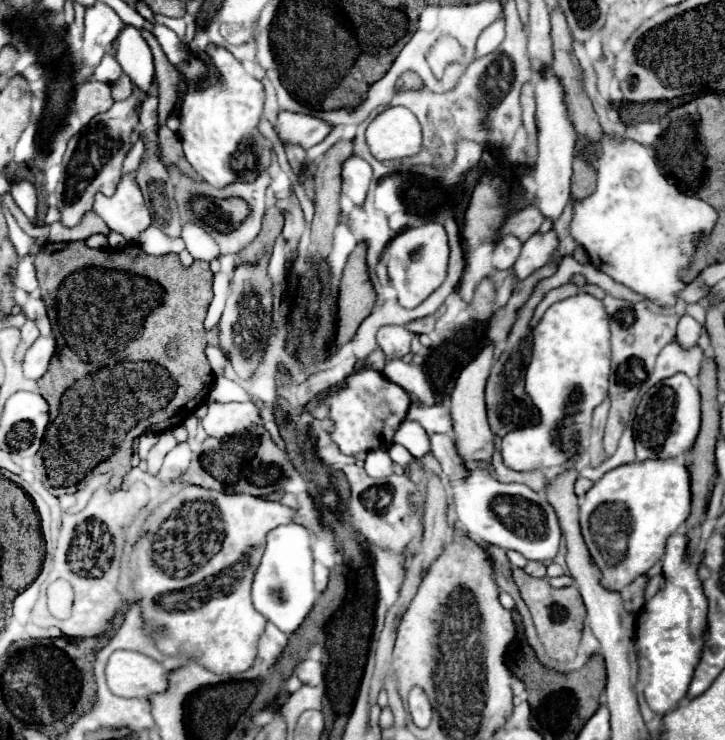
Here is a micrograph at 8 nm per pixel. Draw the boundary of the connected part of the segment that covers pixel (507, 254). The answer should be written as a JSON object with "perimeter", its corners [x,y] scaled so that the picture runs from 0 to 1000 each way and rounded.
{"perimeter":[[[701,318],[701,320],[692,320],[690,328],[684,328],[684,339],[681,339],[681,350],[679,350],[679,358],[684,364],[703,364],[712,350],[717,347],[717,339],[720,339],[720,326],[709,318]]]}

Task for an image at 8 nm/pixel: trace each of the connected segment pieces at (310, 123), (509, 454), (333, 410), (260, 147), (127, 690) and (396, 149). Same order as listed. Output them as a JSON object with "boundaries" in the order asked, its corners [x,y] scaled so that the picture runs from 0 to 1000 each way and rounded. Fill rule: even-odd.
{"boundaries":[[[[389,150],[383,155],[381,174],[383,174],[386,191],[403,191],[425,201],[441,193],[458,177],[458,166],[447,164],[444,158],[428,155],[428,153]]],[[[797,396],[778,407],[764,409],[750,423],[748,434],[734,445],[734,482],[726,499],[723,528],[742,553],[742,569],[720,580],[703,582],[692,591],[692,620],[709,636],[739,636],[745,631],[756,634],[800,634],[803,620],[811,612],[811,599],[817,588],[819,553],[833,545],[839,534],[841,509],[841,439],[833,409],[811,396]]],[[[502,493],[483,504],[474,515],[450,526],[441,536],[444,547],[455,550],[455,566],[461,569],[461,582],[455,585],[458,599],[472,615],[491,618],[494,612],[508,612],[519,607],[538,607],[543,599],[543,585],[560,566],[566,550],[566,534],[552,520],[535,515],[513,493]]],[[[287,61],[284,74],[292,82],[298,109],[295,112],[276,112],[268,120],[259,120],[251,145],[248,145],[248,172],[246,185],[251,191],[254,212],[268,226],[273,239],[298,255],[309,255],[323,245],[350,245],[361,231],[372,226],[372,201],[364,201],[364,185],[356,177],[356,166],[364,150],[367,123],[364,115],[345,104],[334,85],[303,61]],[[323,215],[337,215],[337,231],[320,226]]],[[[160,880],[146,899],[149,931],[163,942],[199,945],[229,931],[232,907],[188,880]]],[[[535,145],[505,174],[505,193],[521,218],[574,209],[582,196],[579,166],[560,145]]]]}

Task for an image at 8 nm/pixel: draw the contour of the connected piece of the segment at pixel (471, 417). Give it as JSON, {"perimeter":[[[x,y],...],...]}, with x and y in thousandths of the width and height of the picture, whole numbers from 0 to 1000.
{"perimeter":[[[670,466],[665,469],[657,482],[632,504],[626,526],[623,526],[623,566],[626,566],[626,601],[632,607],[632,612],[643,620],[646,631],[659,631],[665,634],[668,628],[676,626],[681,601],[681,585],[673,577],[673,566],[670,566],[670,545],[668,545],[668,520],[679,496],[679,477],[681,477],[681,466]]]}

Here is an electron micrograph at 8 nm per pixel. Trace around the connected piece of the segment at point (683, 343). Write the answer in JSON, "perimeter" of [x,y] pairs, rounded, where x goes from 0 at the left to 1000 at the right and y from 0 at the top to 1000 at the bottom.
{"perimeter":[[[941,426],[935,434],[935,445],[932,445],[932,455],[930,461],[941,469],[941,472],[954,472],[963,466],[963,458],[968,453],[968,439],[952,428],[952,426]]]}

